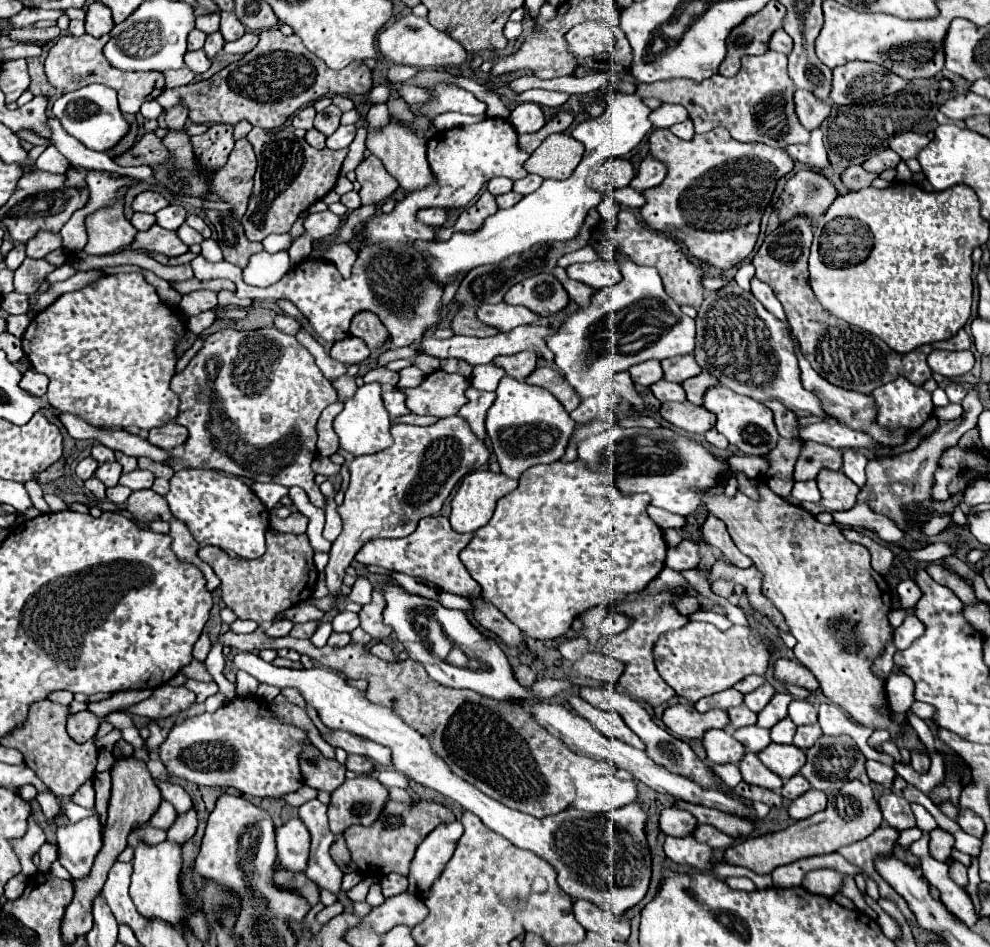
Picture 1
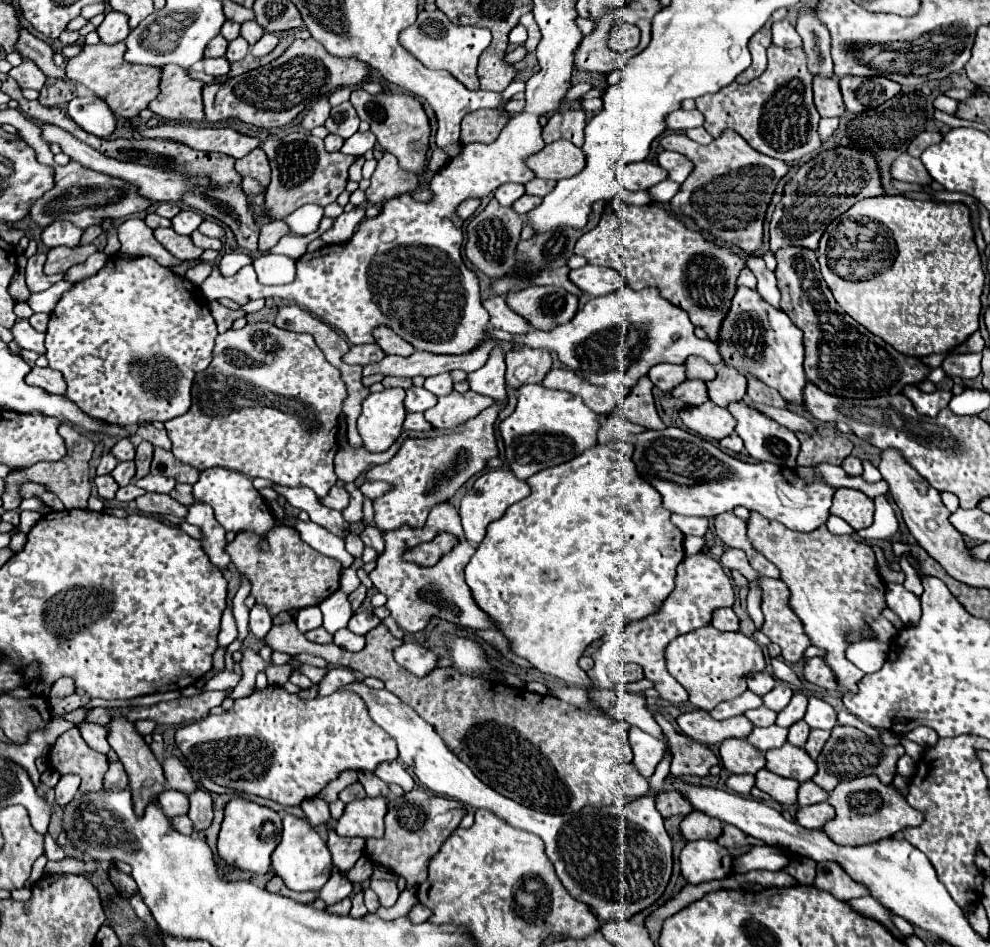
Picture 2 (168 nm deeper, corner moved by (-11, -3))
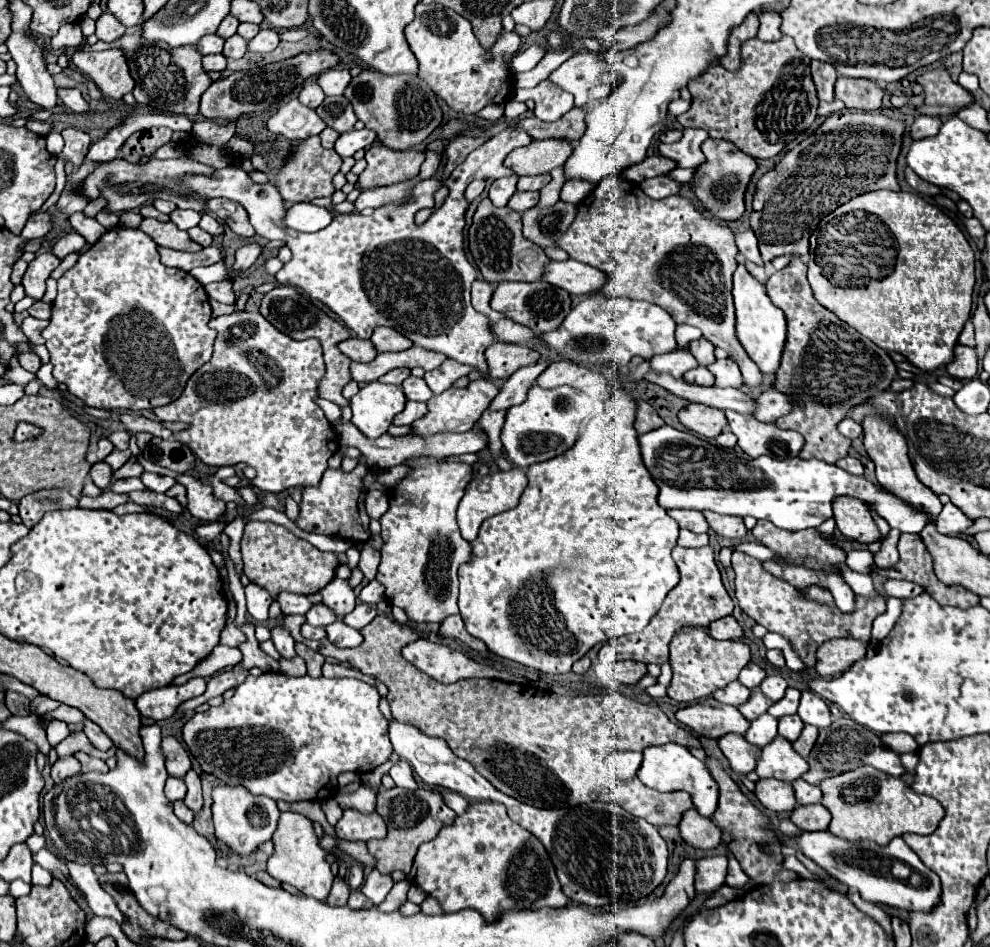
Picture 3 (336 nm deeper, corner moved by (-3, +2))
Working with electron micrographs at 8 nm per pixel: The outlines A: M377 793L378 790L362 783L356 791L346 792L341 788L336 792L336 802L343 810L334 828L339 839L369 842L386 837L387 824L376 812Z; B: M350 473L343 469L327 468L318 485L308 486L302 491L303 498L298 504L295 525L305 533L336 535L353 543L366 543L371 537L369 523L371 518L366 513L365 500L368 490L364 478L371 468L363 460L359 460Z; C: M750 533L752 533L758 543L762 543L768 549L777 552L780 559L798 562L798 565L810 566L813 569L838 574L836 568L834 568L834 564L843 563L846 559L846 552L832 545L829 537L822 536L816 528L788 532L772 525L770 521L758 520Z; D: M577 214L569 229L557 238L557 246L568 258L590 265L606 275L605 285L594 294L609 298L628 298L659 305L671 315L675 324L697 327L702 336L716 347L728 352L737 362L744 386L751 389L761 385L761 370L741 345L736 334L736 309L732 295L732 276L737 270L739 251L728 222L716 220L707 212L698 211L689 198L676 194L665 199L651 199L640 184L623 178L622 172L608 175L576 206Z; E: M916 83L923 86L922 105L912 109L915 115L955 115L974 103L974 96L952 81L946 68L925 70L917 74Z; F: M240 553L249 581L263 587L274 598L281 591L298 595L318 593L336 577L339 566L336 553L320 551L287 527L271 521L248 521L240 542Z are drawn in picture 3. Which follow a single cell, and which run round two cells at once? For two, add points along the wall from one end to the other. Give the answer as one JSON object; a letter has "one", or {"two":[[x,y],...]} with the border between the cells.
{"A":{"two":[[343,810],[353,808],[365,814],[375,812]]},"B":"one","C":"one","D":"one","E":"one","F":"one"}

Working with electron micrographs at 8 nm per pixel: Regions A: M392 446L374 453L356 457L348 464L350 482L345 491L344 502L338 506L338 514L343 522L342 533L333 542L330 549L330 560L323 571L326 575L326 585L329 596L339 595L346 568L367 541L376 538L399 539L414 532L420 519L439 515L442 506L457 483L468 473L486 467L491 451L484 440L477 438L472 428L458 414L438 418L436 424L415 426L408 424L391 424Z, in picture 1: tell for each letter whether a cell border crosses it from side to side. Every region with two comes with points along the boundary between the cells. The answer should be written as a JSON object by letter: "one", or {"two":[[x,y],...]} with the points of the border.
{"A":"one"}

